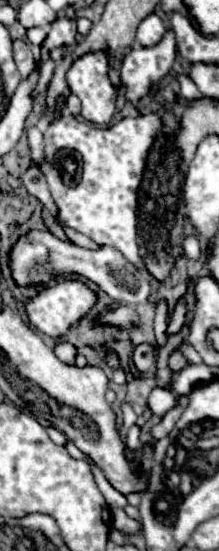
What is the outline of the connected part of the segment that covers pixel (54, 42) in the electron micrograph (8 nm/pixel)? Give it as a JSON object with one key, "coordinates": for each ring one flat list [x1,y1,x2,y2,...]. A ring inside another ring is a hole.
{"coordinates":[[65,16,57,18,51,26,49,26,49,34,45,38,45,42,41,44,41,62,47,60,47,52,51,48,59,48,59,46,69,46,75,42,75,32,77,32,77,24,75,20,69,20]]}

